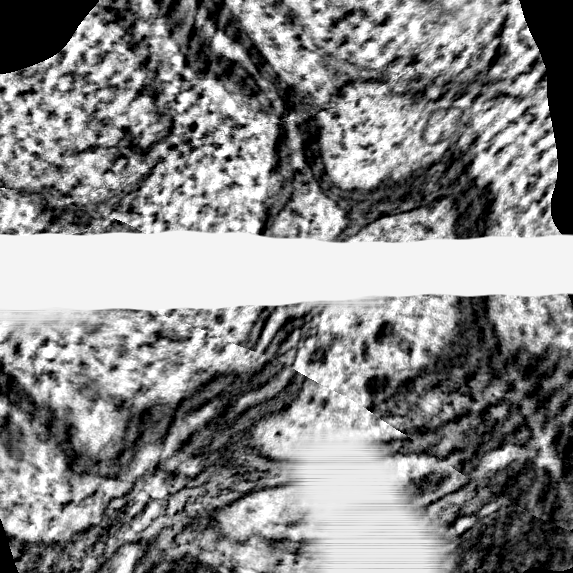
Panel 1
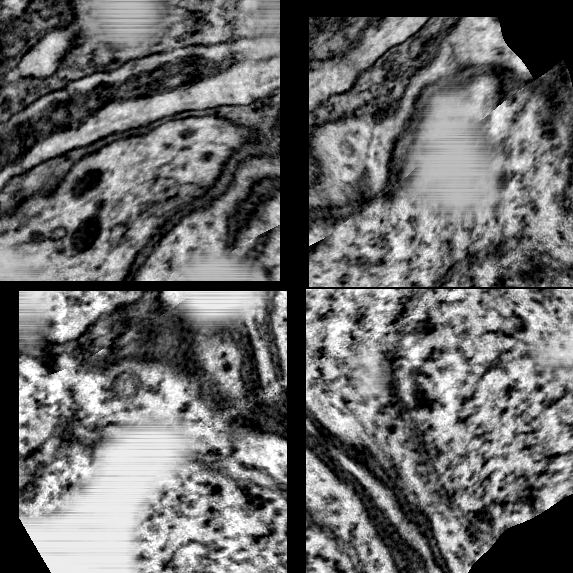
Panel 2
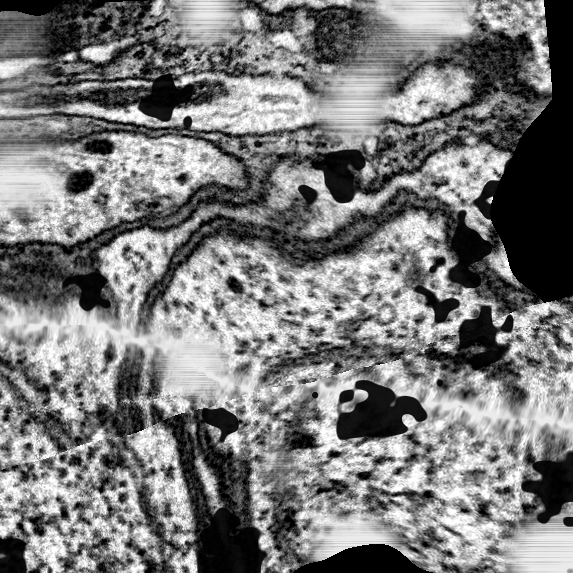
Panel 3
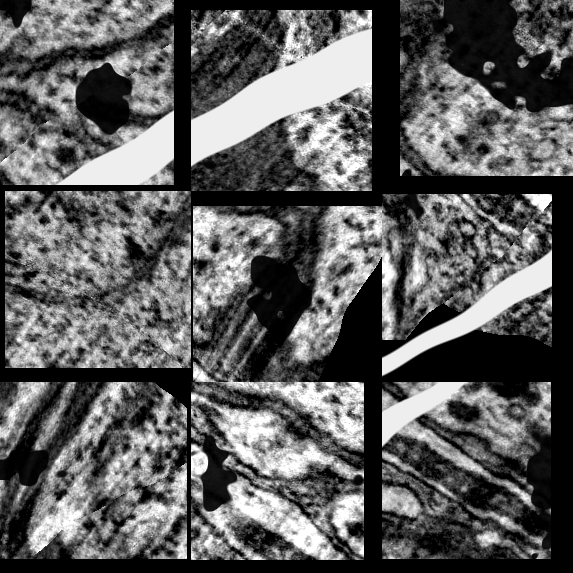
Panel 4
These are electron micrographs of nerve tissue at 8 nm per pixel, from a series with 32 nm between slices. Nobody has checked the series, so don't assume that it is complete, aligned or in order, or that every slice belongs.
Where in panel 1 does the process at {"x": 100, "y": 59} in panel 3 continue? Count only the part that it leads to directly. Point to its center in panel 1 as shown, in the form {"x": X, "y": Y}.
{"x": 463, "y": 523}

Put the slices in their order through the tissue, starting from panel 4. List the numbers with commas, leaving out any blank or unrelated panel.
4, 2, 3, 1

